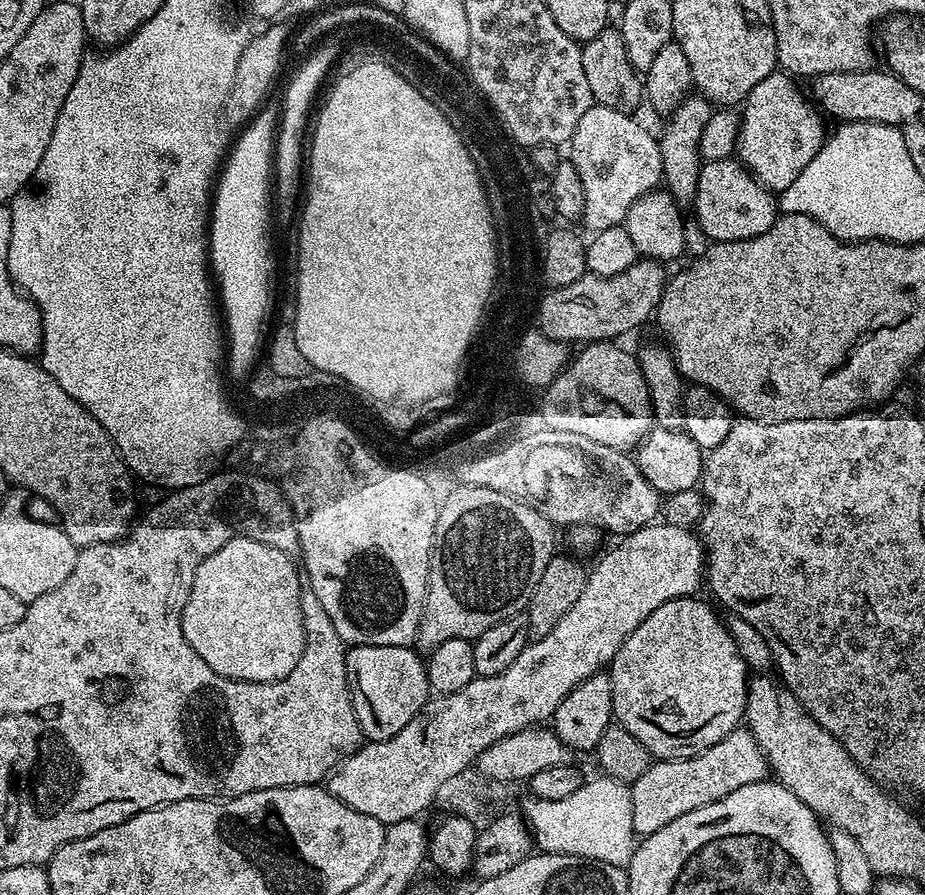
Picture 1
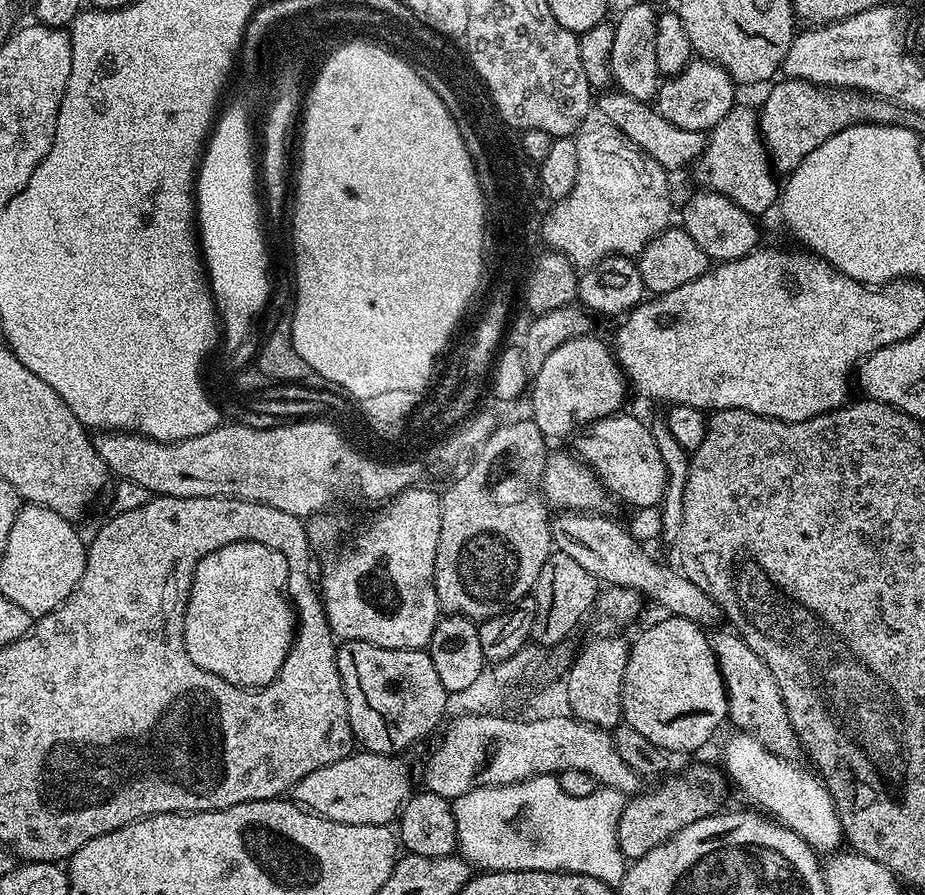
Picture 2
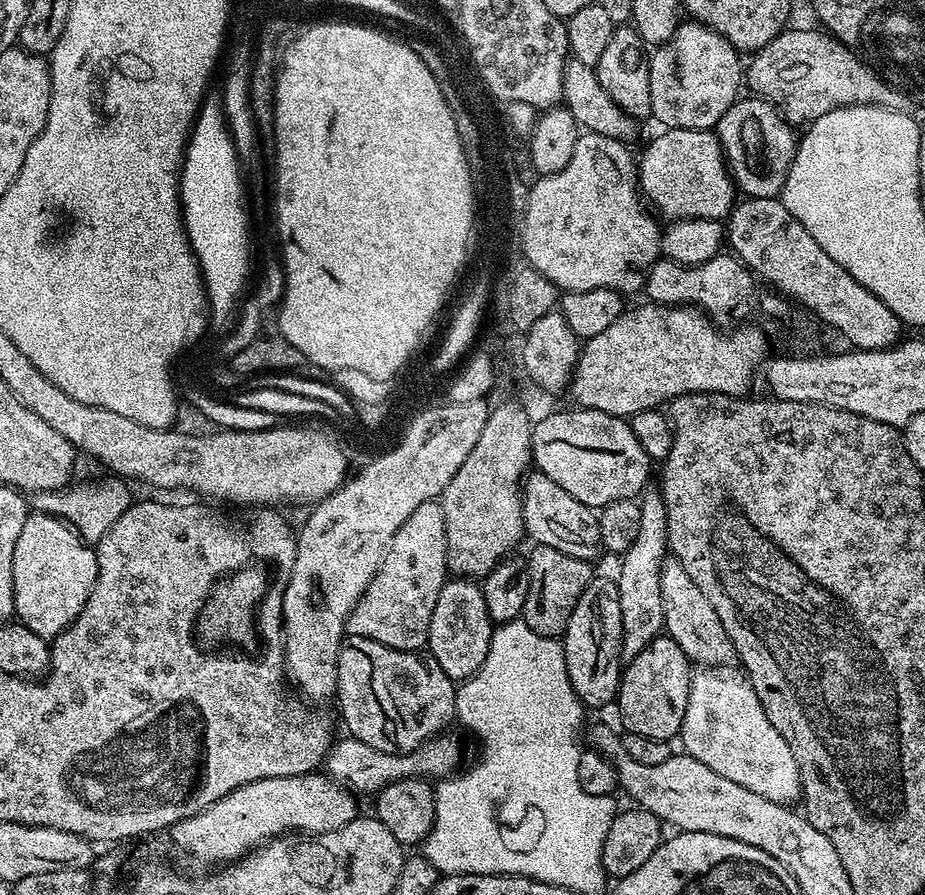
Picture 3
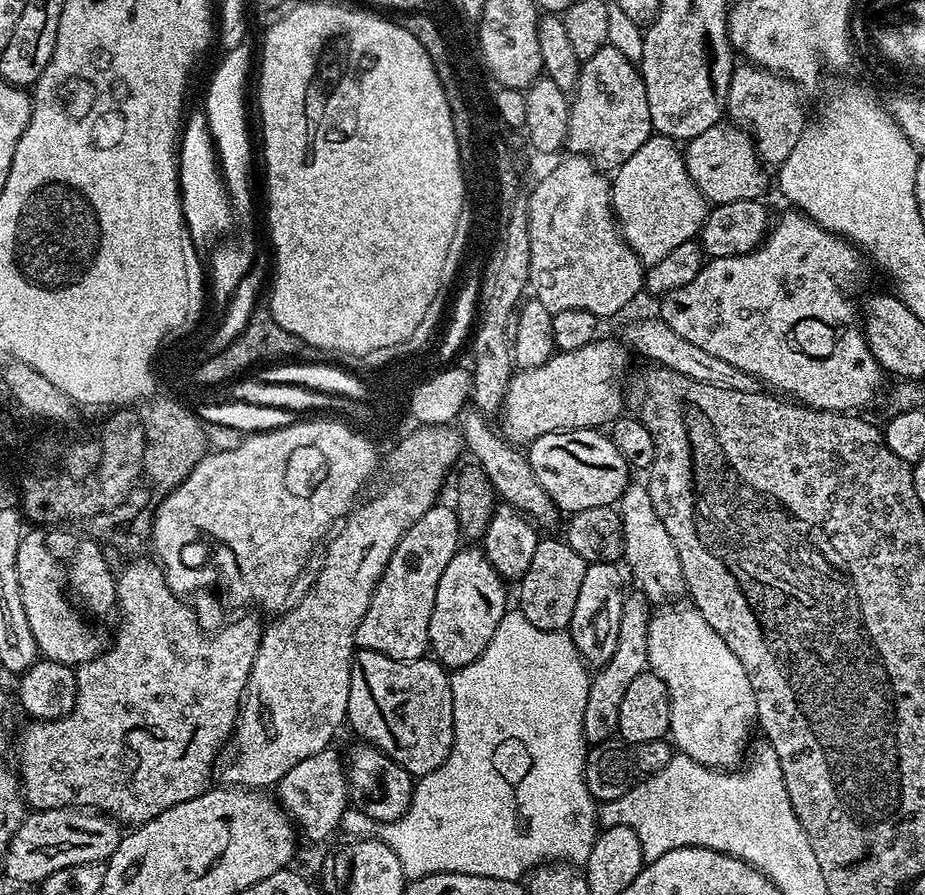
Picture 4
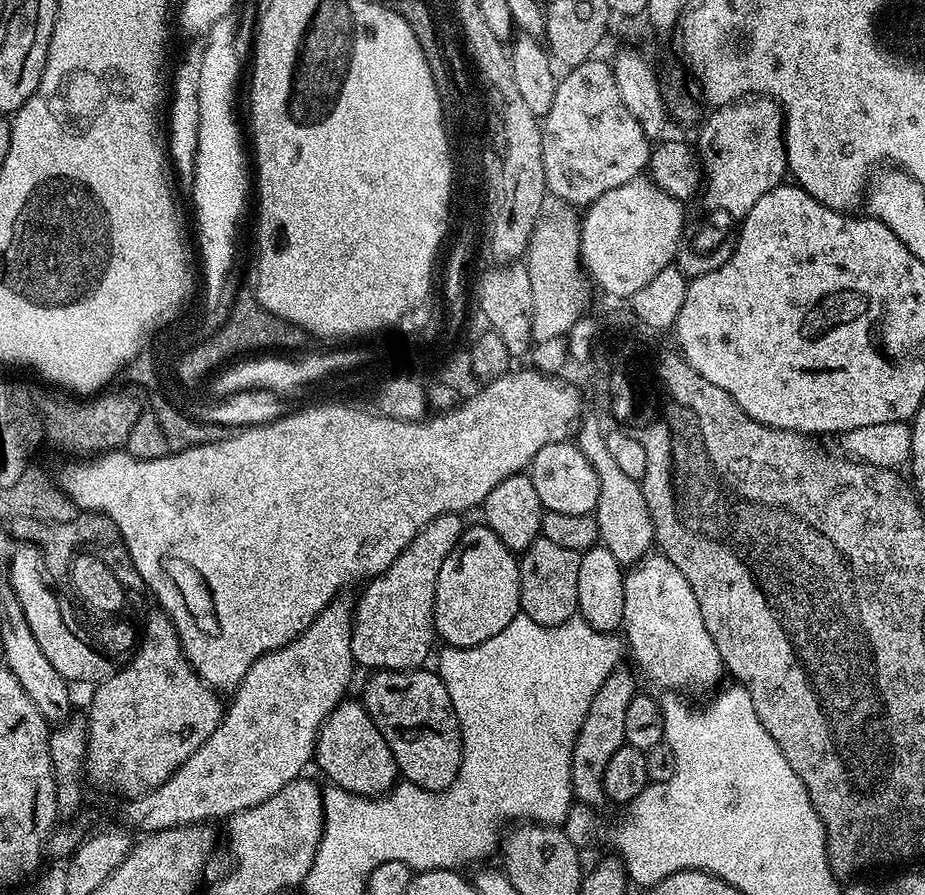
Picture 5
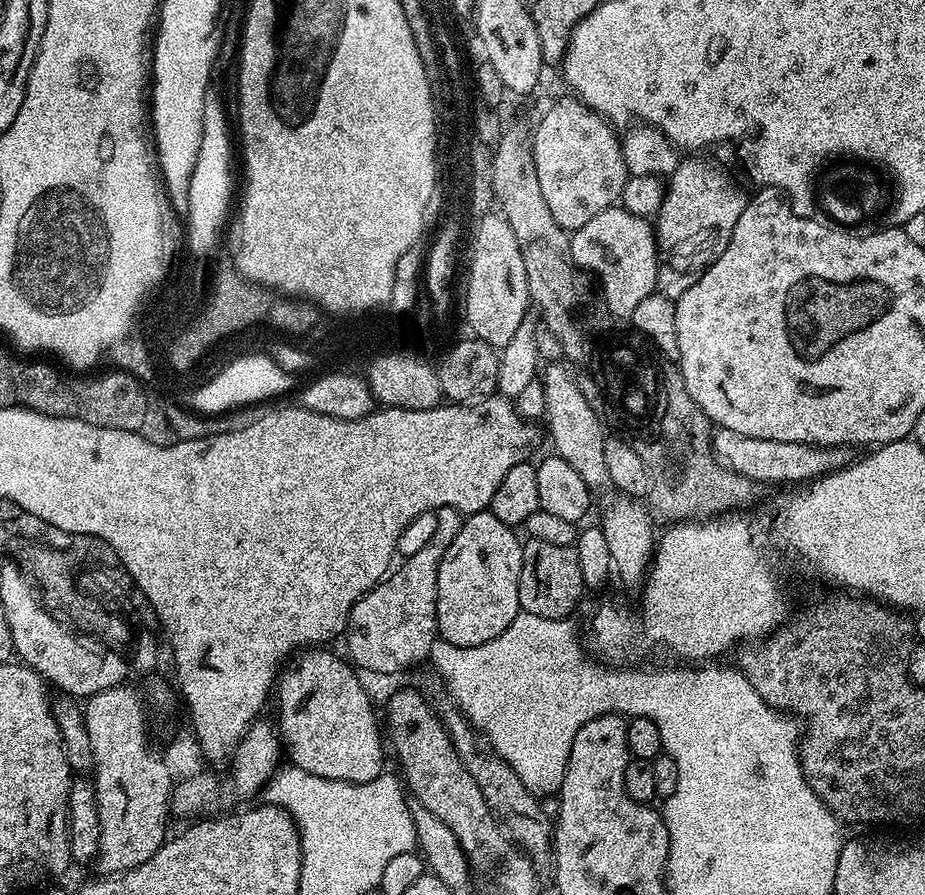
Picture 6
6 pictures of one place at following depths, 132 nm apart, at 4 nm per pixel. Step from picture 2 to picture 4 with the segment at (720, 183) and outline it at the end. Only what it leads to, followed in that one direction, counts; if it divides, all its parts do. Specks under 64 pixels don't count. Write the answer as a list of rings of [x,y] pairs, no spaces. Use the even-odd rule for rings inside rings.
[[[649,136],[611,177],[612,213],[630,250],[645,266],[662,262],[682,242],[696,240],[708,217],[709,202],[699,192],[684,165],[681,145],[668,136]]]

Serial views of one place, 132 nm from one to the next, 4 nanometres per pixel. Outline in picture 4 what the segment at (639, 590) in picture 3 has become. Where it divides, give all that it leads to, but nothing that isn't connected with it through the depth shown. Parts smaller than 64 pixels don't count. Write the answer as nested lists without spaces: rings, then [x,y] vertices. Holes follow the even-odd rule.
[[[632,590],[625,595],[618,625],[618,640],[614,654],[604,665],[595,669],[588,682],[586,714],[582,714],[582,730],[589,745],[611,740],[618,732],[618,710],[622,710],[622,697],[638,674],[648,668],[648,623],[654,612],[643,592]]]

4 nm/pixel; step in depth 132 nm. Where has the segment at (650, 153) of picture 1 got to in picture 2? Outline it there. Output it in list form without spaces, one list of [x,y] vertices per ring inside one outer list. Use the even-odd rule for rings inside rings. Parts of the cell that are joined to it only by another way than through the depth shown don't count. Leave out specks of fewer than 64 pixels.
[[[600,122],[597,128],[587,128],[588,127],[585,127],[583,131],[575,137],[576,145],[578,146],[578,178],[574,182],[574,190],[570,190],[570,194],[561,197],[558,204],[550,210],[550,214],[546,217],[546,227],[544,228],[546,238],[551,241],[551,248],[560,251],[572,260],[576,268],[580,270],[591,268],[592,265],[597,264],[602,258],[606,258],[607,256],[639,257],[642,249],[645,248],[659,232],[663,232],[665,228],[669,227],[671,220],[668,219],[672,216],[672,192],[668,189],[669,173],[665,168],[660,164],[655,164],[649,156],[645,156],[635,144],[631,144],[629,140],[620,133],[619,129],[613,128],[611,124]]]

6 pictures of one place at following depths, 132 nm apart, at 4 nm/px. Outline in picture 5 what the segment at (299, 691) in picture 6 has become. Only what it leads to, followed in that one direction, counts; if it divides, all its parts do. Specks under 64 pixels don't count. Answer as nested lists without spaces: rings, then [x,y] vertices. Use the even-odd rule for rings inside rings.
[[[345,698],[341,700],[326,722],[320,728],[316,739],[314,764],[317,764],[335,787],[346,790],[355,796],[371,796],[379,798],[385,792],[391,792],[398,782],[396,759],[378,726],[370,718],[359,699]]]

